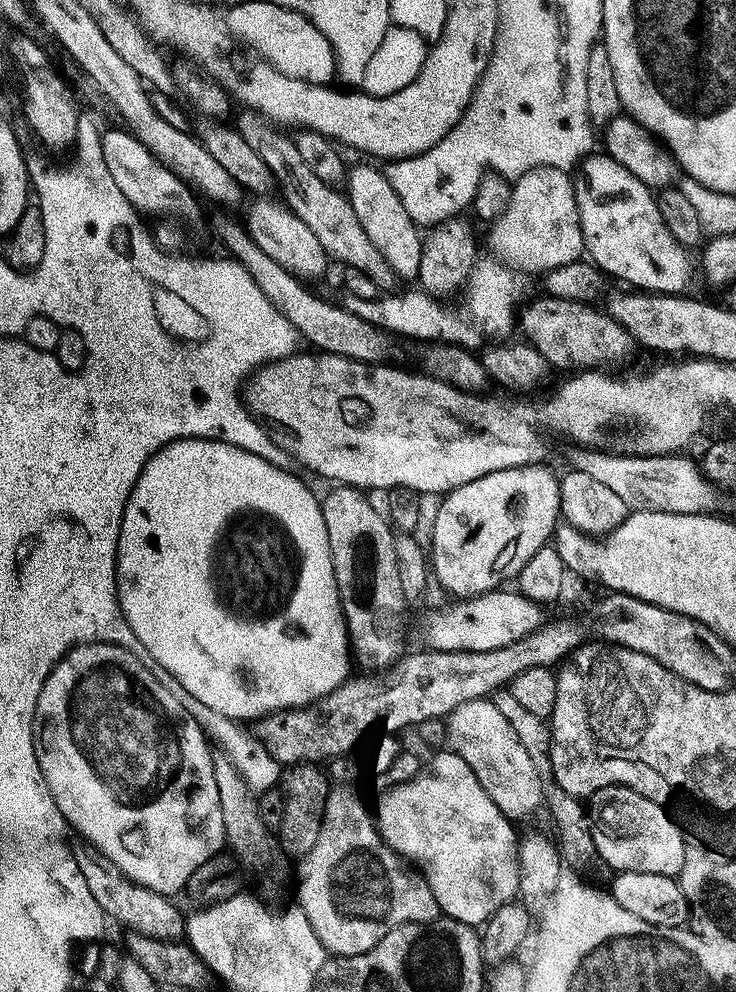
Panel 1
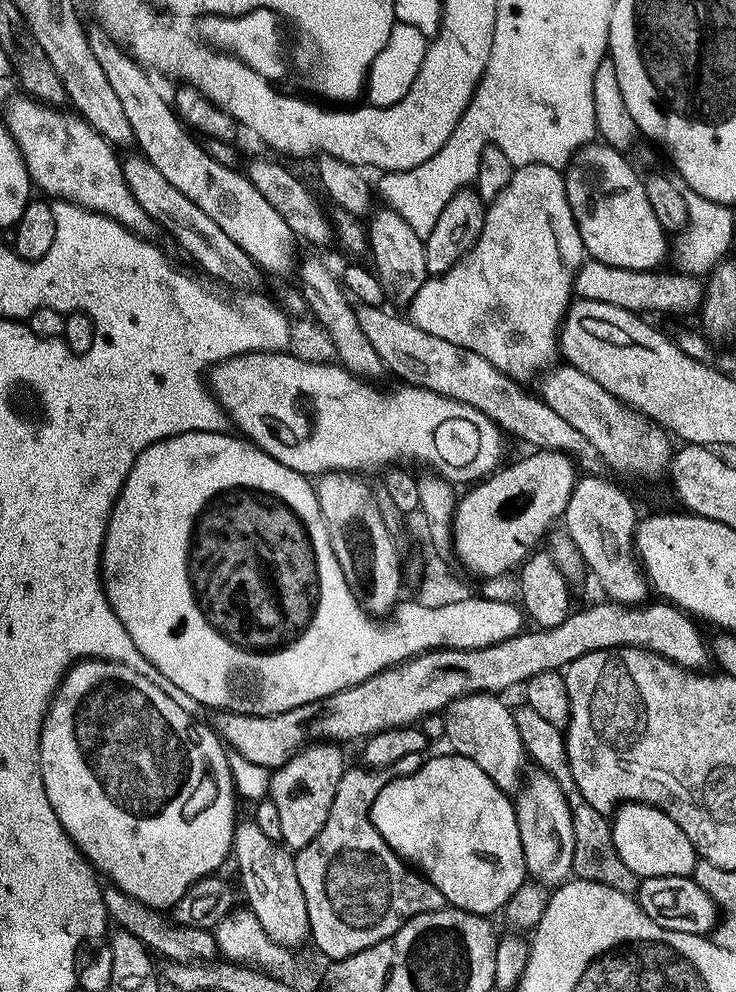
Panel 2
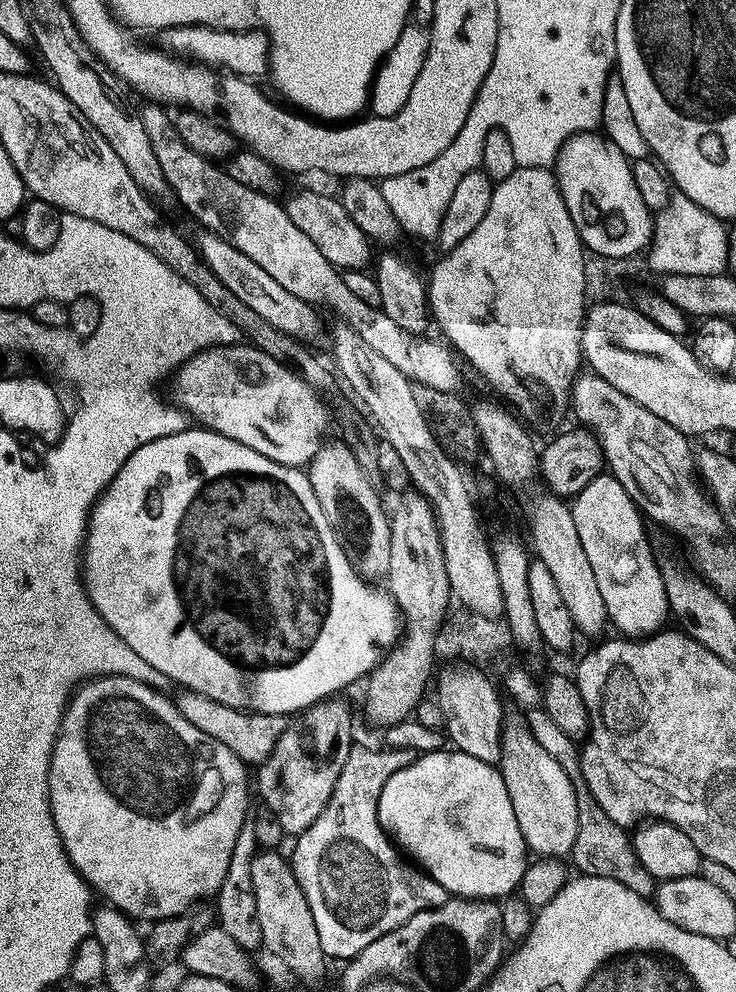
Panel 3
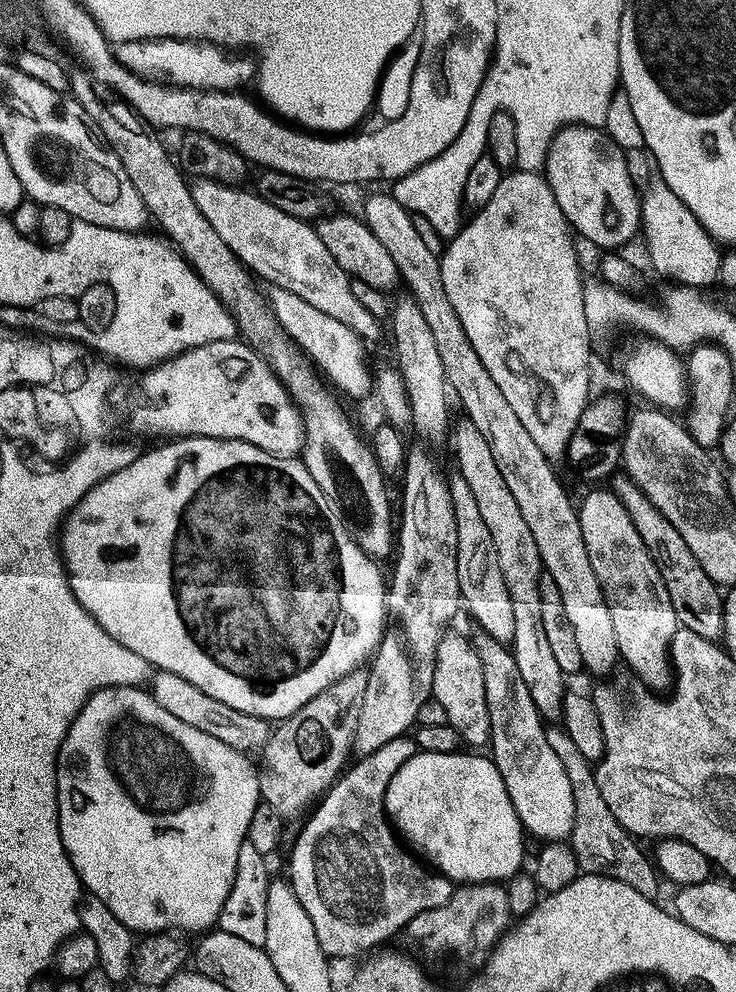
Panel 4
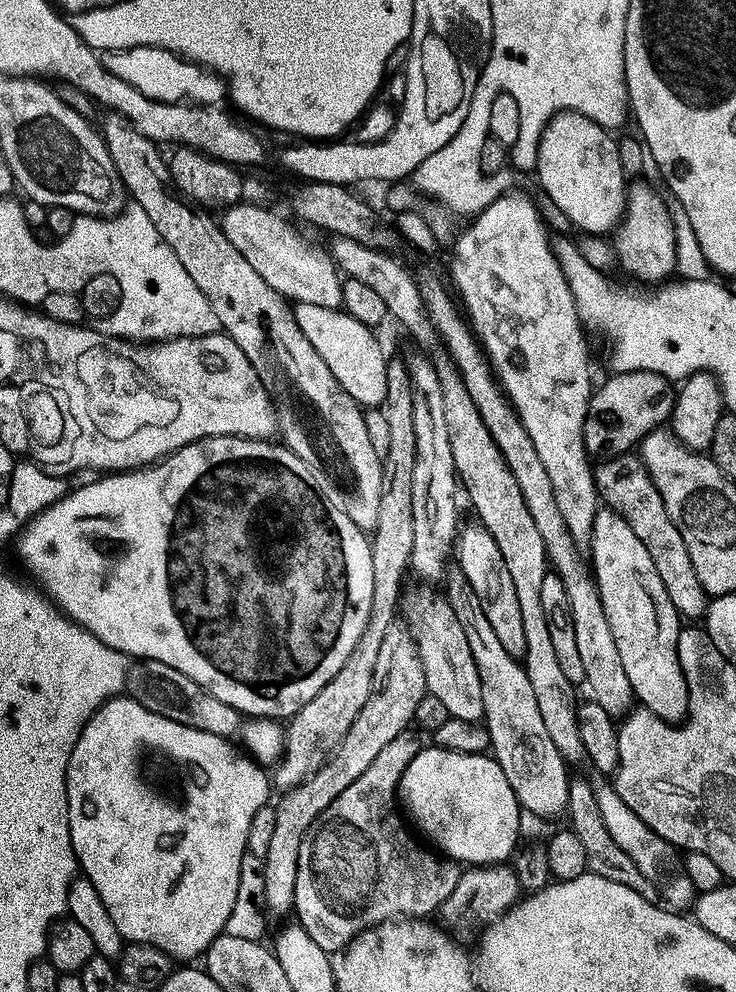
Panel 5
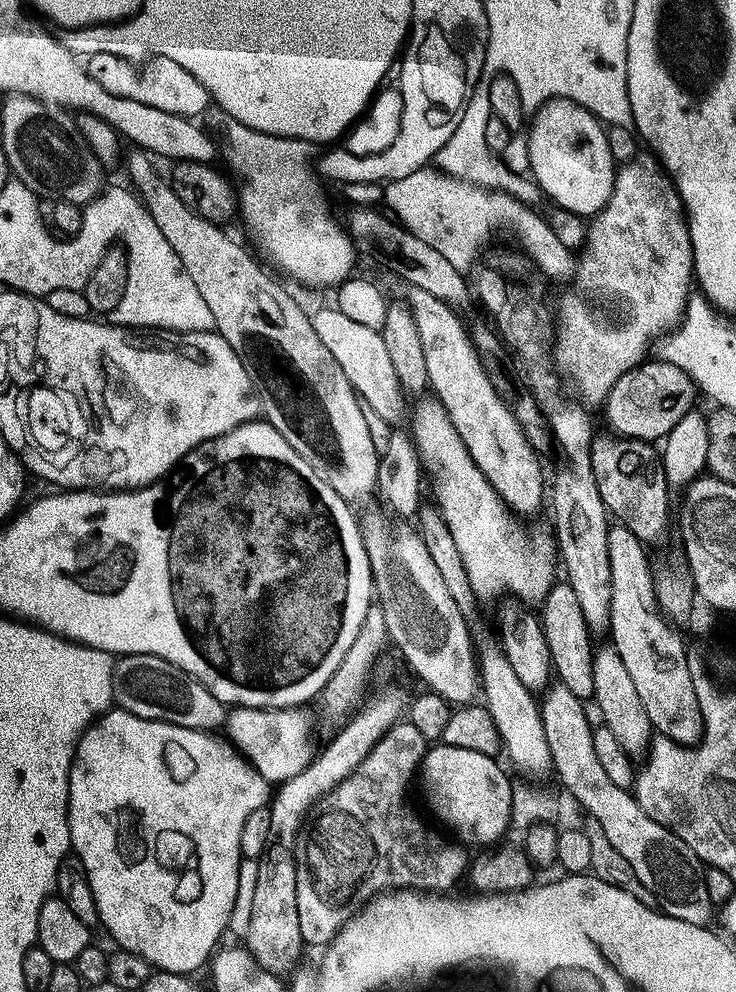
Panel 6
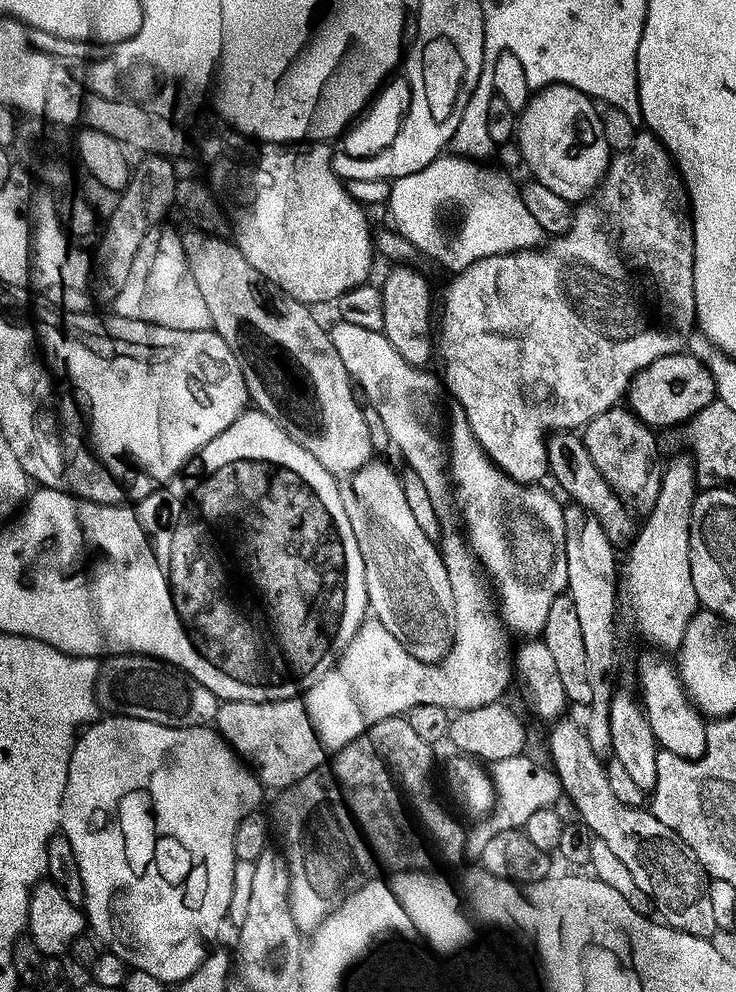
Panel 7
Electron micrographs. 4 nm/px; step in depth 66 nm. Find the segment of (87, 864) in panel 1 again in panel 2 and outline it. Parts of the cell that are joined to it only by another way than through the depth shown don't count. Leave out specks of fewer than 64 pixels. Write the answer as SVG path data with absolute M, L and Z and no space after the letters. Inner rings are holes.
M115 886L104 888L104 905L108 911L109 921L116 928L124 928L130 934L134 934L134 938L141 940L157 957L165 956L163 958L165 961L178 964L194 964L197 962L212 962L217 959L216 937L211 931L186 928L177 924L169 919L163 911L130 898Z

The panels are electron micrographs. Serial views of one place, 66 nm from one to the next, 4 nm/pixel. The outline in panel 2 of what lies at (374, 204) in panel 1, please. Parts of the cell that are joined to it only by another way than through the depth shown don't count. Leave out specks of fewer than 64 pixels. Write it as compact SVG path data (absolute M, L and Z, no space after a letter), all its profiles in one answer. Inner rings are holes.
M387 206L378 208L366 220L368 252L370 257L372 256L370 264L376 277L380 279L385 297L396 304L407 306L412 303L414 294L418 294L418 290L422 290L422 286L429 278L426 270L424 237L414 234L414 230L410 230L410 225L402 218L398 218L394 209Z

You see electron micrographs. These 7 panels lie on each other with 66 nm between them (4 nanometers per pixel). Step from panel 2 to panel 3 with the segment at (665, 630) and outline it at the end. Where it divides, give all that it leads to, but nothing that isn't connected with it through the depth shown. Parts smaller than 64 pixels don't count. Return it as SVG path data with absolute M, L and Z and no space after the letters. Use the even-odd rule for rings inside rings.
M187 690L175 693L176 709L190 722L190 726L198 726L202 734L210 734L214 742L222 742L246 766L259 766L271 756L271 752L278 745L278 740L290 725L288 716L266 714L265 712L245 712L242 708L226 706L222 702L214 702L214 698L206 698L206 694L198 694Z

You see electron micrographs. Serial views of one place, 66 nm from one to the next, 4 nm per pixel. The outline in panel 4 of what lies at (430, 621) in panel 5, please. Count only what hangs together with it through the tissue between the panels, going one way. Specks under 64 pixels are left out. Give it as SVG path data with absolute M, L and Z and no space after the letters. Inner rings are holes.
M445 634L440 637L434 662L432 698L446 710L448 725L458 730L460 739L469 749L480 750L492 738L490 706L486 702L486 681L482 679L482 662L471 639Z

